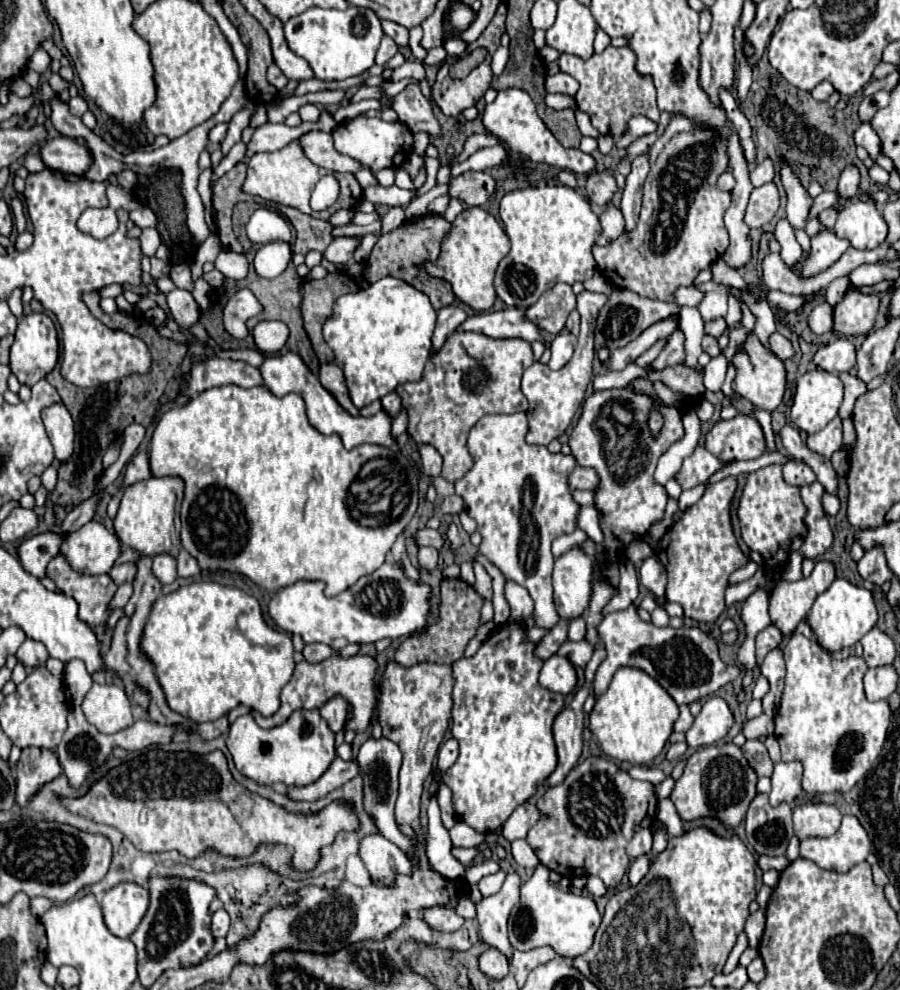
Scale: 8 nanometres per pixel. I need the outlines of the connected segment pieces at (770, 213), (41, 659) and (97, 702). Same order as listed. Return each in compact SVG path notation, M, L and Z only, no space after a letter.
M767 183L753 189L749 205L747 205L747 213L745 213L747 227L749 229L763 227L775 217L777 209L779 209L779 193L775 183Z
M25 639L25 643L19 647L17 651L17 659L25 665L25 667L39 667L39 665L45 665L45 661L49 659L49 653L47 653L47 647L39 641L33 641L33 639Z
M93 683L91 691L85 695L83 713L91 725L101 733L117 733L133 725L131 703L125 691L113 683L97 685Z

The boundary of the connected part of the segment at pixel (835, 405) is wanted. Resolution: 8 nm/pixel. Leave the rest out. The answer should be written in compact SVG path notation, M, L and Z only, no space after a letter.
M813 369L799 377L791 407L791 421L805 433L821 431L837 417L843 401L843 383L837 375Z

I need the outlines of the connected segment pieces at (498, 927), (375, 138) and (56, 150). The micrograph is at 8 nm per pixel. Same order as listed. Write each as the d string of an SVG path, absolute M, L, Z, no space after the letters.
M509 873L501 891L483 897L477 903L477 921L479 921L479 935L481 941L499 949L511 959L511 945L507 939L507 919L513 905L519 901L519 885L521 877L517 873Z
M357 117L349 123L341 123L333 133L335 149L343 155L349 155L361 161L367 169L377 173L383 167L399 167L411 153L413 147L413 133L403 123L387 123L379 117Z
M57 137L45 141L41 145L41 159L45 165L49 165L55 171L79 177L87 173L93 161L87 145L81 145L69 137Z

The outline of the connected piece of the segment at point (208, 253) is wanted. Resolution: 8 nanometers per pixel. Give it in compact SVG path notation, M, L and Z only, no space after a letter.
M211 235L211 237L197 249L195 259L193 259L193 263L191 263L191 277L193 277L193 281L197 281L197 279L203 275L203 271L201 271L203 263L205 263L205 261L215 261L215 257L219 255L219 251L221 251L221 243L219 243L219 237L217 237L217 235Z

